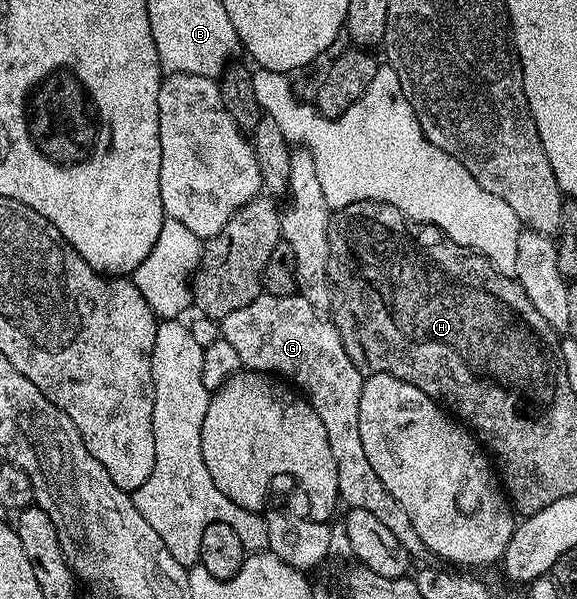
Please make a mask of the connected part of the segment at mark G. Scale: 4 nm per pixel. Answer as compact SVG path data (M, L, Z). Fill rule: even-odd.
M263 293L257 299L253 299L253 303L249 303L245 307L237 307L237 311L229 311L229 315L222 317L221 335L237 351L237 356L241 359L244 370L278 375L284 382L290 383L294 386L294 388L302 394L305 400L311 404L313 411L317 411L317 419L321 419L321 423L325 423L325 436L329 439L329 448L333 451L333 460L337 466L337 487L339 488L340 502L342 502L348 510L361 508L362 510L369 511L375 518L378 518L378 521L382 522L382 526L384 526L386 530L390 530L391 534L394 534L394 538L401 543L405 551L409 553L412 558L417 559L417 557L421 555L424 556L425 550L423 544L417 535L417 531L413 527L413 523L409 519L409 515L405 515L405 507L401 507L397 503L397 499L393 499L393 495L389 495L389 491L385 491L385 483L381 483L381 479L377 479L377 471L373 471L369 459L365 456L365 447L361 444L361 423L359 422L359 400L361 399L361 387L365 380L365 373L364 370L359 368L356 361L349 359L349 355L341 343L341 335L337 332L335 326L331 324L330 320L328 320L324 314L317 312L313 307L313 303L309 303L309 299L305 299L298 295L292 295L290 297L274 297L268 293Z

